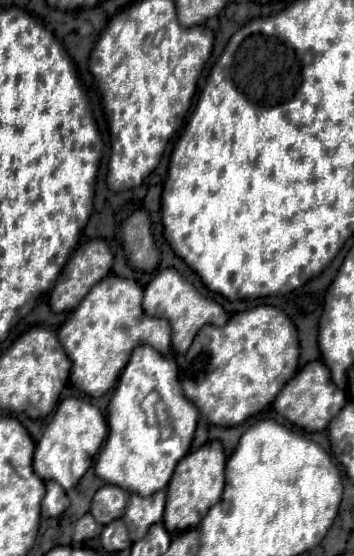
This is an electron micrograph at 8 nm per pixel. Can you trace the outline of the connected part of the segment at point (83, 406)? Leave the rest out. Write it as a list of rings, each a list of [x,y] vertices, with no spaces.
[[[82,398],[64,399],[58,405],[52,421],[48,423],[40,443],[36,445],[36,453],[34,453],[36,475],[44,481],[50,481],[50,479],[58,481],[64,489],[74,487],[92,465],[92,459],[102,447],[106,433],[108,433],[108,425],[98,407],[94,407],[91,402]]]

